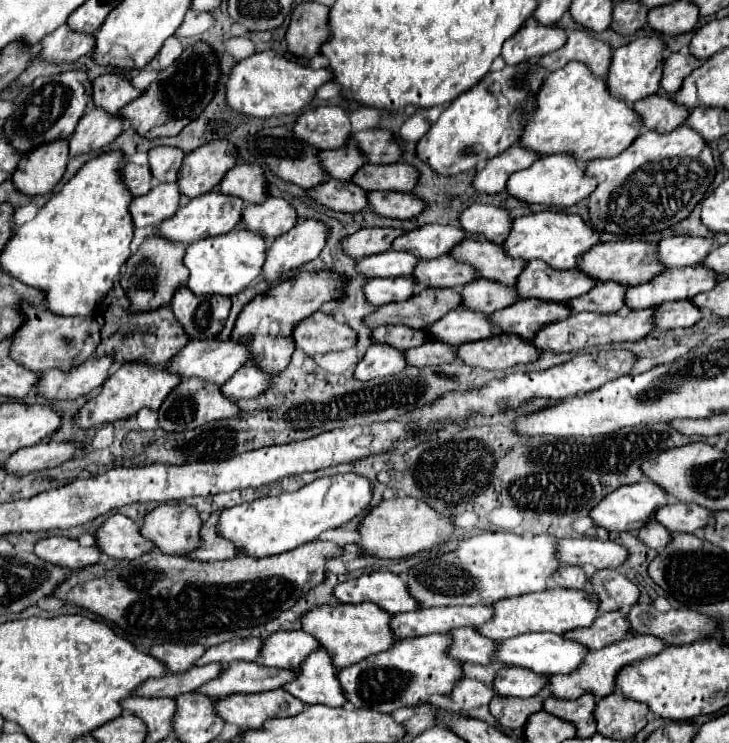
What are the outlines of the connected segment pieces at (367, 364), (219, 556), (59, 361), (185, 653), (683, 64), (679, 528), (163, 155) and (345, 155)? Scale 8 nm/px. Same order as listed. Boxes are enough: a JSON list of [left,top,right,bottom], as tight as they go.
[[355,344,407,380],[185,512,237,562],[11,302,99,372],[149,642,203,672],[661,54,701,94],[653,504,711,532],[149,146,185,182],[319,142,365,180]]

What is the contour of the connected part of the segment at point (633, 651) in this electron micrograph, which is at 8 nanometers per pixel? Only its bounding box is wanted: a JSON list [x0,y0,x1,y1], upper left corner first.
[543,636,665,700]

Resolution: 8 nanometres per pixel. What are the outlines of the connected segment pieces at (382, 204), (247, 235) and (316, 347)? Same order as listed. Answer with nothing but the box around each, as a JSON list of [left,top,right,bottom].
[[369,192,423,220],[183,228,267,296],[293,310,357,356]]

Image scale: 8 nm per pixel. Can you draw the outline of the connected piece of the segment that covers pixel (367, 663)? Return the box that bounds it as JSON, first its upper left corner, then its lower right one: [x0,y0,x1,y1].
[337,634,461,712]

